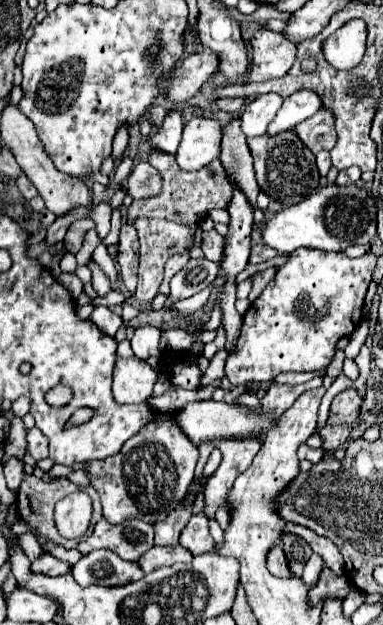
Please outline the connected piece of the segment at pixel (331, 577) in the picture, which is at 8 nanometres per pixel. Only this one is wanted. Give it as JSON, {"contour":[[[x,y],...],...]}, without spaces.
{"contour":[[[324,566],[322,582],[318,584],[316,590],[310,592],[310,596],[316,602],[320,596],[326,596],[326,598],[344,598],[348,592],[350,592],[350,580],[346,576],[336,576],[328,566]]]}

